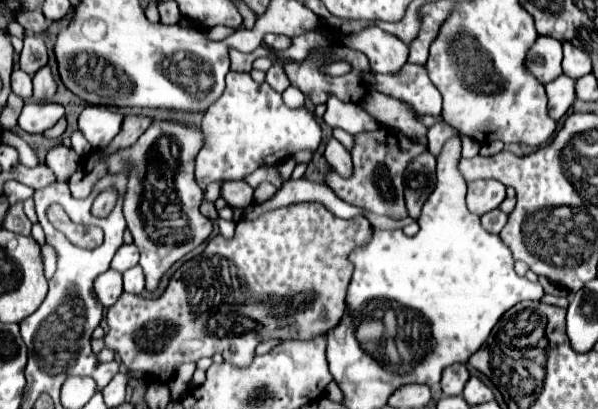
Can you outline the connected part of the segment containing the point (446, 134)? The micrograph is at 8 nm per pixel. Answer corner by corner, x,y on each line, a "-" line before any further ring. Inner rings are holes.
443,123
433,125
433,127
429,129
429,151
431,151
433,155
439,155
443,143
445,143
451,135
453,135
451,127
447,127
447,125
443,125

